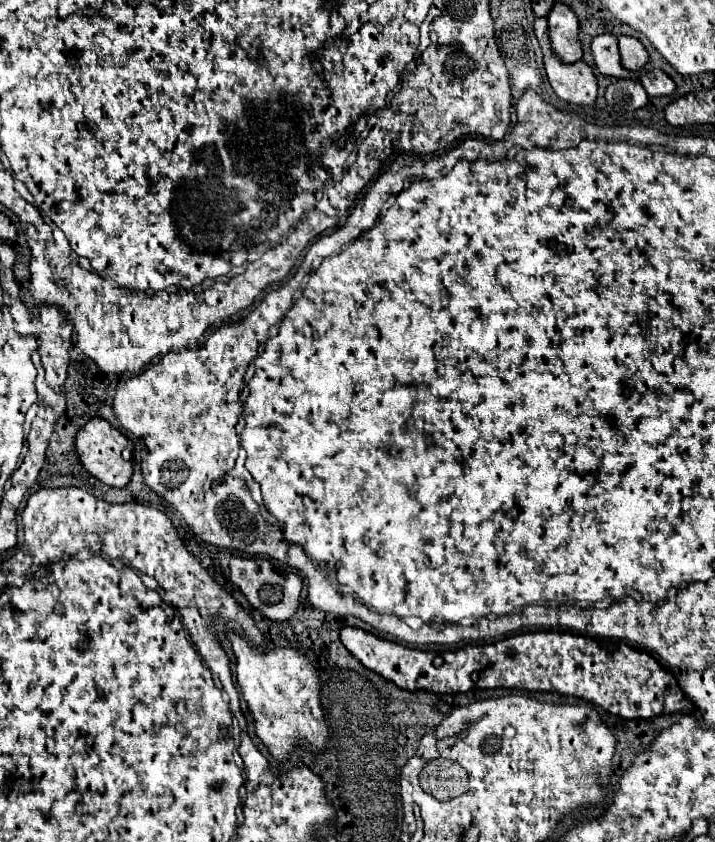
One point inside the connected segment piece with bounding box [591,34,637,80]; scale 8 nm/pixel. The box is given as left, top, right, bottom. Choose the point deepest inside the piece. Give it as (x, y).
(605, 50)

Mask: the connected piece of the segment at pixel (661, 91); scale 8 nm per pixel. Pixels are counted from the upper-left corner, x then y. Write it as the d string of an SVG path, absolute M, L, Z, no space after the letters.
M651 70L641 76L641 84L649 96L669 96L675 90L673 80L663 70Z

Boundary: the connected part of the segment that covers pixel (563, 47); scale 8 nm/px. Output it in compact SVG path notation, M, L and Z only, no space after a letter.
M557 2L547 16L549 20L549 38L555 54L563 62L577 62L583 56L583 48L579 42L579 20L567 4Z

